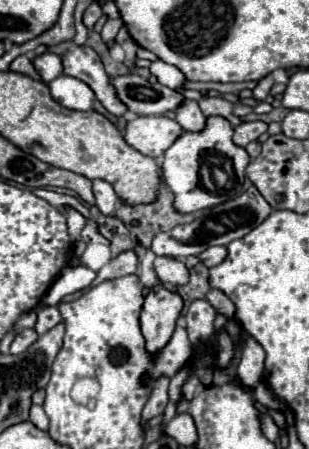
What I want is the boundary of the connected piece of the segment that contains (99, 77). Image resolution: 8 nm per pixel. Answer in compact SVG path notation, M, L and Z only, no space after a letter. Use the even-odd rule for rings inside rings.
M74 46L62 56L62 66L66 76L74 76L92 88L96 98L108 112L112 112L114 116L126 114L126 106L116 98L116 92L110 86L110 78L104 72L102 60L96 50L92 50L90 46Z

